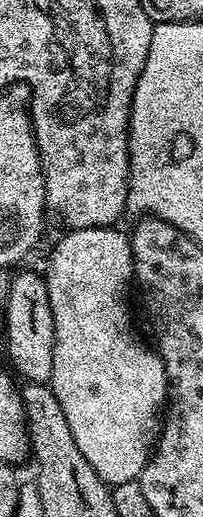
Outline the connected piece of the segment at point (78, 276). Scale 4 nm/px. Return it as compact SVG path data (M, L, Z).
M114 226L80 228L79 230L67 229L65 233L66 235L55 244L54 251L50 254L50 267L44 270L48 300L52 304L52 320L54 321L52 376L48 385L59 400L60 408L64 408L64 417L68 419L68 428L72 432L72 440L76 440L76 448L80 448L80 452L84 452L84 460L88 460L88 464L92 464L96 476L100 476L102 482L113 488L120 484L139 481L142 477L142 469L146 466L150 455L154 453L164 421L164 407L168 402L166 369L157 349L153 345L145 346L142 343L142 338L134 331L134 322L130 319L130 282L132 286L135 281L134 257L130 247L130 238L127 235L122 235Z

